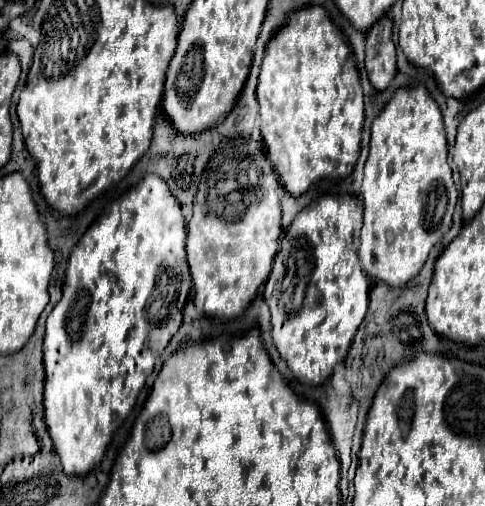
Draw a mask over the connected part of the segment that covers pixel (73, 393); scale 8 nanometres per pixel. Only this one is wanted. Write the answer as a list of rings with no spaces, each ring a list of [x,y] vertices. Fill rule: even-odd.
[[[147,175],[143,177],[143,181],[129,189],[125,195],[119,197],[119,201],[115,201],[87,231],[85,235],[79,239],[79,243],[73,247],[69,263],[67,263],[67,271],[65,271],[65,283],[63,283],[63,297],[61,301],[55,305],[55,309],[51,311],[49,319],[47,319],[47,335],[45,335],[45,345],[43,345],[43,363],[45,363],[45,389],[43,389],[43,421],[47,425],[49,437],[53,441],[53,451],[57,453],[57,457],[61,459],[63,471],[69,475],[87,475],[91,473],[101,459],[105,457],[105,451],[115,435],[115,431],[123,425],[123,421],[127,419],[129,411],[133,409],[141,389],[145,387],[147,377],[153,373],[155,367],[155,359],[157,355],[167,347],[167,343],[171,341],[171,337],[179,331],[179,325],[183,321],[183,307],[189,301],[189,293],[191,293],[191,275],[189,275],[189,265],[187,265],[187,253],[185,253],[185,219],[181,213],[181,205],[177,203],[177,199],[171,195],[167,183],[163,179],[159,179],[157,175]],[[155,295],[155,313],[145,313],[145,305],[149,301],[149,297]]]

